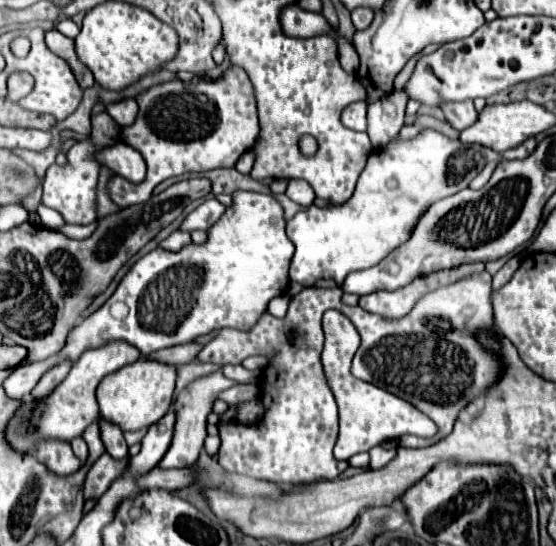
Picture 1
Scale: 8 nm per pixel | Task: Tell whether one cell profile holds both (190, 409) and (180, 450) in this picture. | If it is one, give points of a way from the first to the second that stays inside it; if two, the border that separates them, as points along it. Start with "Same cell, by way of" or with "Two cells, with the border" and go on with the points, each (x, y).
Same cell, by way of (183, 430)

